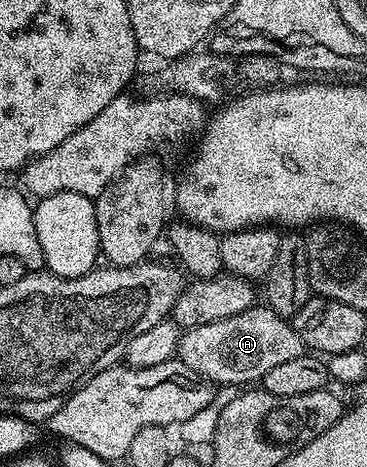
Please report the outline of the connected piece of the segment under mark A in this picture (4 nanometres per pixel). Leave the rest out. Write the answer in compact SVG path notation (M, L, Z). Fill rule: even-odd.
M254 305L240 315L184 330L177 357L183 365L214 384L243 387L260 382L270 368L296 358L306 349L286 318L281 318L270 306Z

